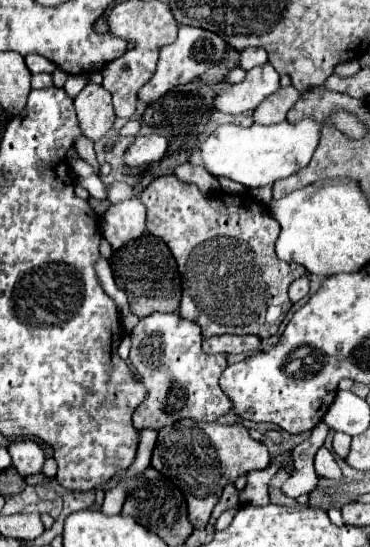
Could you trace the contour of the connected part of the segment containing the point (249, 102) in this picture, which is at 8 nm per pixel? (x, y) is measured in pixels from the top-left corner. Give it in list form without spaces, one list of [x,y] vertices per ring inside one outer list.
[[[266,63],[250,69],[242,83],[232,85],[226,91],[220,91],[214,99],[214,107],[230,115],[240,115],[256,109],[264,101],[264,97],[272,95],[278,89],[280,75],[274,71],[270,63]]]

